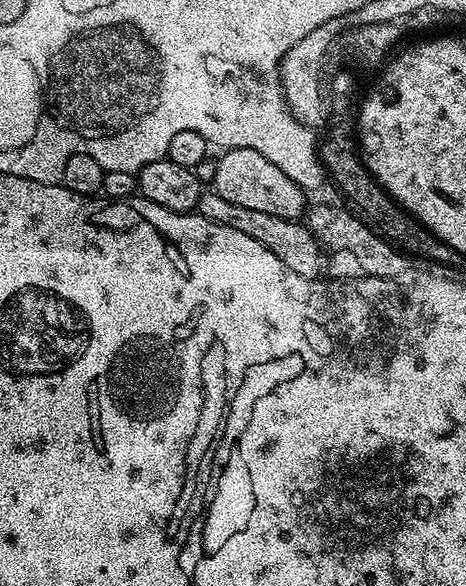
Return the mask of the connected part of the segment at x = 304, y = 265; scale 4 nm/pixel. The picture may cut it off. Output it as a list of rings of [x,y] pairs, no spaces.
[[[204,190],[200,193],[200,203],[198,205],[199,215],[210,218],[210,222],[218,222],[218,226],[230,226],[230,230],[239,230],[241,234],[246,234],[254,238],[254,242],[262,242],[274,258],[286,262],[294,274],[302,274],[309,278],[316,278],[321,275],[320,267],[324,264],[325,253],[322,245],[312,233],[307,223],[300,220],[287,220],[278,218],[274,214],[266,214],[262,210],[249,210],[246,206],[238,206],[234,202],[226,202],[222,194],[215,190]]]

